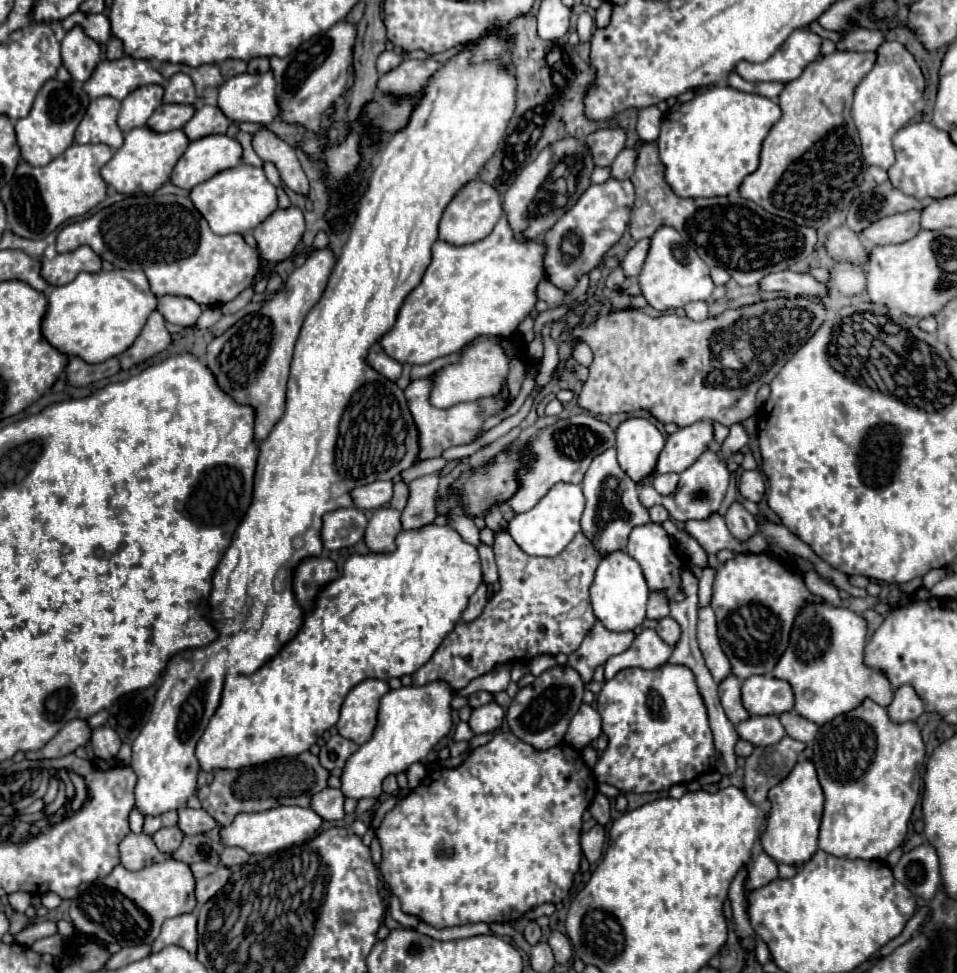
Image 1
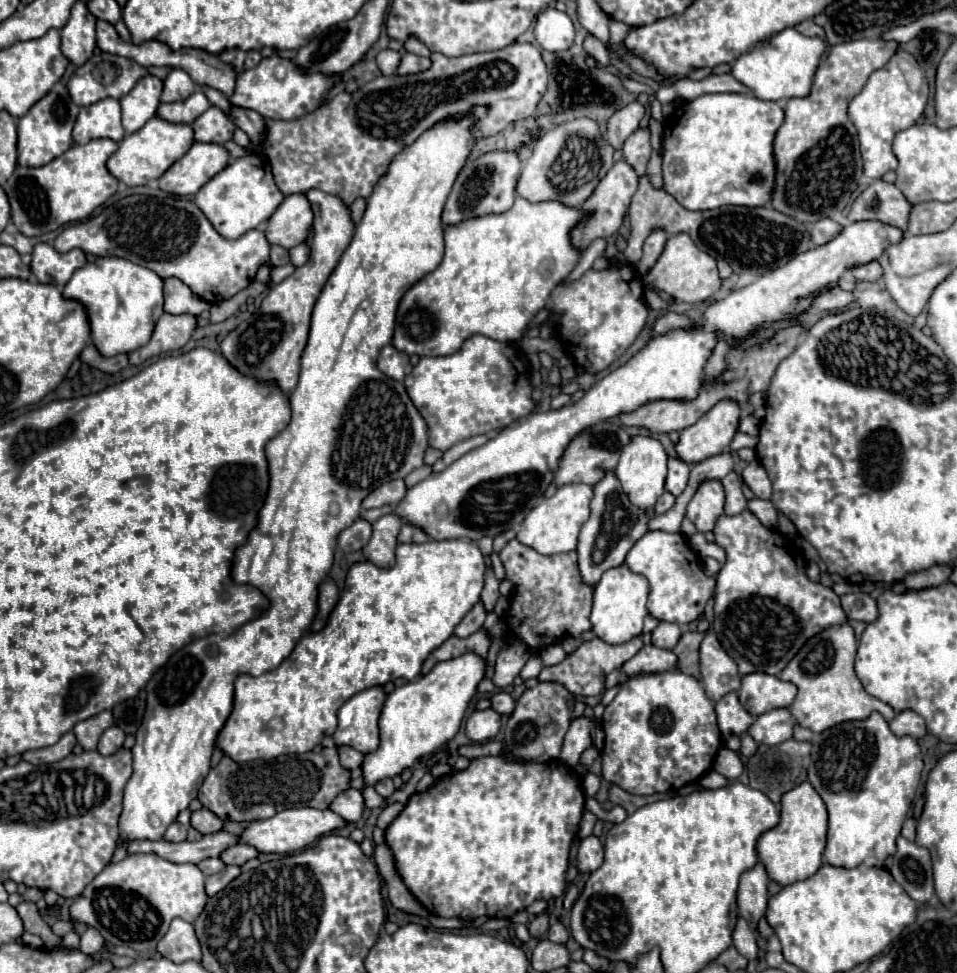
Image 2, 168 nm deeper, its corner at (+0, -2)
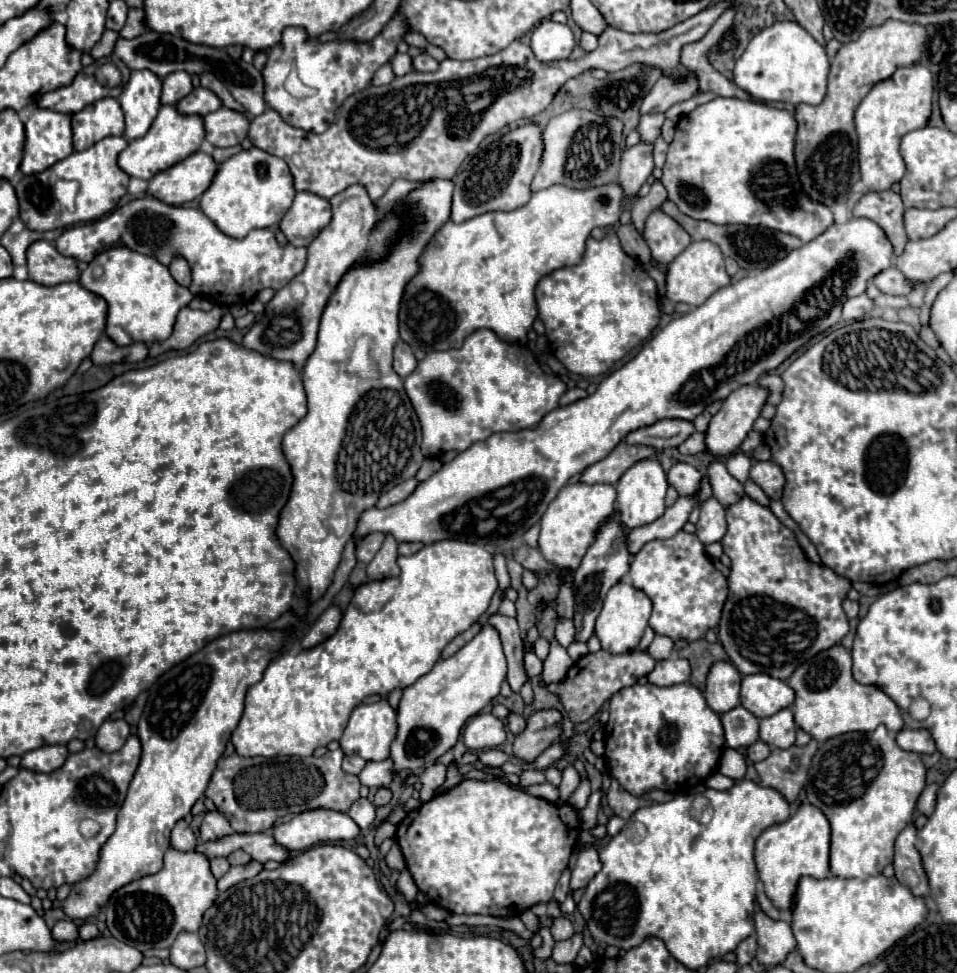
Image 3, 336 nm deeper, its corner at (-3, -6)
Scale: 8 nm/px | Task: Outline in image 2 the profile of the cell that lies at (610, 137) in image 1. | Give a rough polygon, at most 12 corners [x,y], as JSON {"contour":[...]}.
{"contour":[[632,102],[608,120],[606,142],[620,150],[646,106]]}

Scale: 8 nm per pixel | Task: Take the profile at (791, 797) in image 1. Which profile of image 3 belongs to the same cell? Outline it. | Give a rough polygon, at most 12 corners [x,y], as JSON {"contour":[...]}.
{"contour":[[801,804],[755,844],[765,894],[789,912],[801,876],[829,876],[829,822]]}

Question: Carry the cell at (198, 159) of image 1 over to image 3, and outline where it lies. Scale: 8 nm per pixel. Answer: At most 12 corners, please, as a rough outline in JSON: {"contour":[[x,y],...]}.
{"contour":[[195,152],[149,180],[147,194],[181,206],[209,188],[215,160]]}

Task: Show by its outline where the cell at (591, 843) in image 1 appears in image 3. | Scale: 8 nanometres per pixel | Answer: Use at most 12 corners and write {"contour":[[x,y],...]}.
{"contour":[[585,848],[571,872],[571,890],[601,870],[599,852]]}

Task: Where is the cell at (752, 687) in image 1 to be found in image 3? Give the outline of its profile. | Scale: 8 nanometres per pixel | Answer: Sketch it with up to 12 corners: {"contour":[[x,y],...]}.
{"contour":[[765,674],[741,678],[741,704],[757,718],[789,708],[795,692]]}

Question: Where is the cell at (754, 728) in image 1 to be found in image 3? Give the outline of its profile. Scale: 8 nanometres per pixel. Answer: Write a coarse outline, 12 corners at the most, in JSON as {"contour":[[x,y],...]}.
{"contour":[[793,712],[763,718],[759,736],[771,748],[795,742]]}

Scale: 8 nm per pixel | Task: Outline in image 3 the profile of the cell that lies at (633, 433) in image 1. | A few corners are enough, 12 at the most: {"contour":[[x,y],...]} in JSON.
{"contour":[[657,458],[631,466],[615,484],[625,528],[665,512],[667,476]]}

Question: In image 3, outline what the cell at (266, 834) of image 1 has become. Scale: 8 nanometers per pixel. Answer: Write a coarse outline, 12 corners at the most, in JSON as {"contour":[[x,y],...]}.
{"contour":[[313,810],[275,826],[287,850],[353,840],[349,814]]}

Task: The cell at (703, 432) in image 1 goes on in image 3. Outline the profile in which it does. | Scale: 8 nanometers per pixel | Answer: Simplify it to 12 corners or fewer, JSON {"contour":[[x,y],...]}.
{"contour":[[761,384],[733,390],[713,416],[705,442],[733,454],[769,398]]}

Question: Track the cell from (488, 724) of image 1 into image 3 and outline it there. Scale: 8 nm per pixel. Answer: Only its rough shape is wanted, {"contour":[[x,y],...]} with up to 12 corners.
{"contour":[[489,712],[477,714],[463,730],[469,750],[505,742],[505,726]]}

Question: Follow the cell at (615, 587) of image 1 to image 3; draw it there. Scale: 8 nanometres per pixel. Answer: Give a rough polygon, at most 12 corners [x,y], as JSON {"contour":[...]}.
{"contour":[[627,582],[603,602],[595,634],[611,654],[635,650],[651,600]]}

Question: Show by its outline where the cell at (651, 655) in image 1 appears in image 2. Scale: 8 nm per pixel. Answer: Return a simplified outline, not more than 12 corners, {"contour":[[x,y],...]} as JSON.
{"contour":[[654,644],[640,648],[622,674],[664,672],[676,668],[672,650]]}

